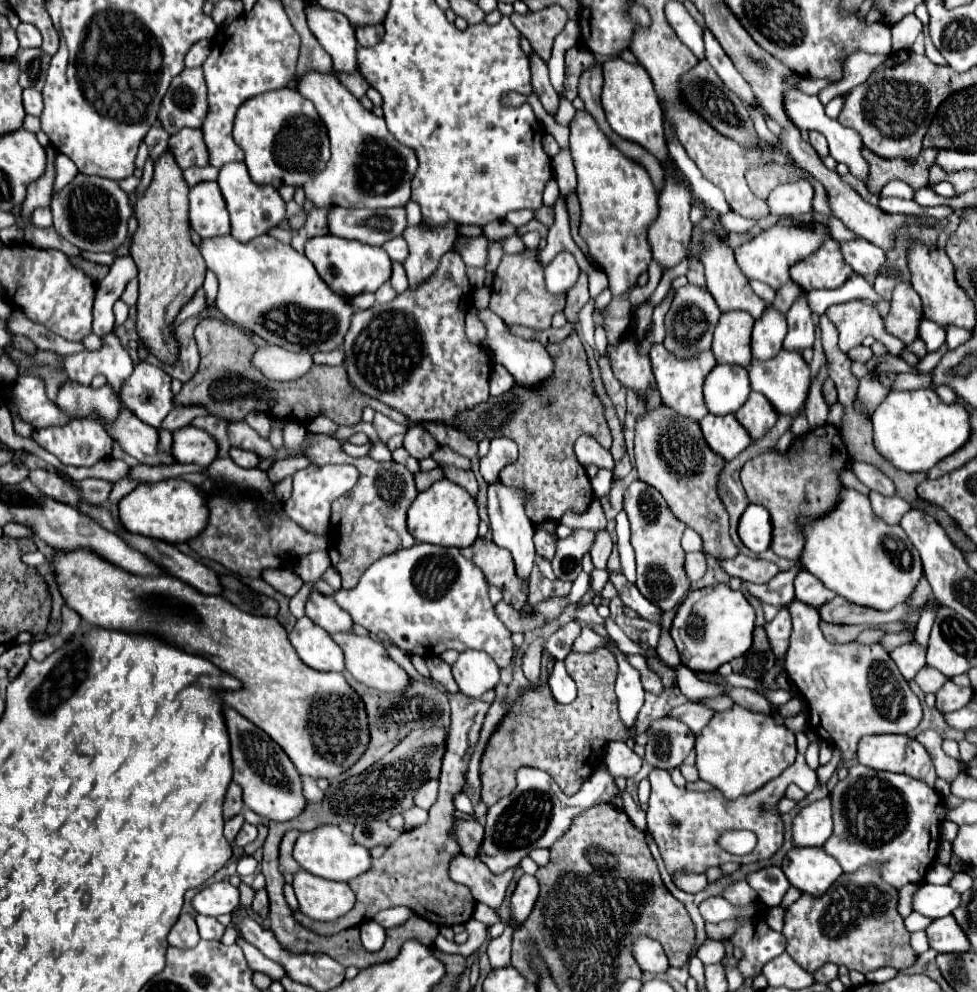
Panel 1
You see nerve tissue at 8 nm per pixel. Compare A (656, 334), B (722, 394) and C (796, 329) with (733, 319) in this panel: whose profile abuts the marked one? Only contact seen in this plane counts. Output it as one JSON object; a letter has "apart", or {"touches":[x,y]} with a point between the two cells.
{"A":"apart","B":{"touches":[732,364]},"C":"apart"}

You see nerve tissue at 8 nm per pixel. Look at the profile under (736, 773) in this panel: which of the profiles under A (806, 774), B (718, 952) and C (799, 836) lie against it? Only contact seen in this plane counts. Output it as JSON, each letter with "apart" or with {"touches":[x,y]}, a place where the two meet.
{"A":{"touches":[757,789]},"B":"apart","C":"apart"}

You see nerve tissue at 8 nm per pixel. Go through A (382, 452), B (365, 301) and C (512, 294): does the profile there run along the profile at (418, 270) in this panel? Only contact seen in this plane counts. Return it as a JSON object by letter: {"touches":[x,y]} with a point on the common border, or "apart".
{"A":"apart","B":"apart","C":"apart"}

